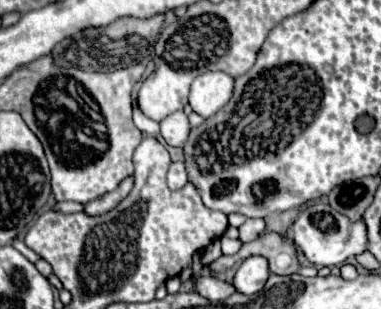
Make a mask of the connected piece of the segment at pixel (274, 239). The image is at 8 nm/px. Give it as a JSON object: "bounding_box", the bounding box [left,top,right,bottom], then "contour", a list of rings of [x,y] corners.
{"bounding_box":[238,232,300,276],"contour":[[[280,232],[262,234],[254,242],[244,244],[238,252],[242,260],[246,260],[248,256],[256,256],[256,254],[264,256],[270,262],[270,270],[280,276],[296,274],[300,268],[294,240],[288,234],[280,234]]]}

